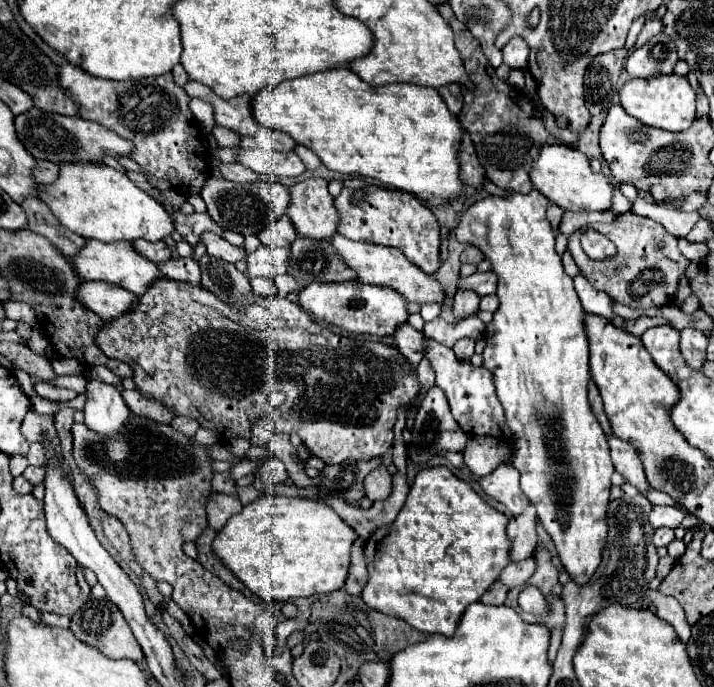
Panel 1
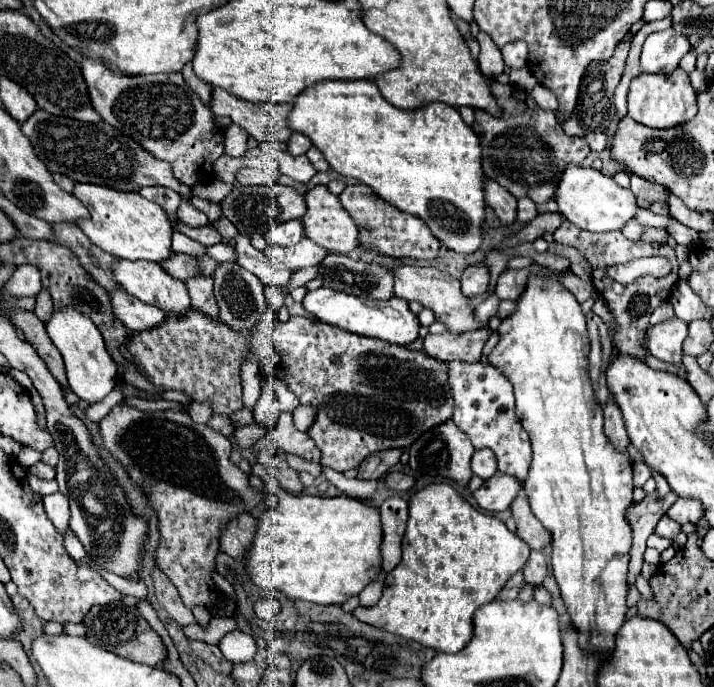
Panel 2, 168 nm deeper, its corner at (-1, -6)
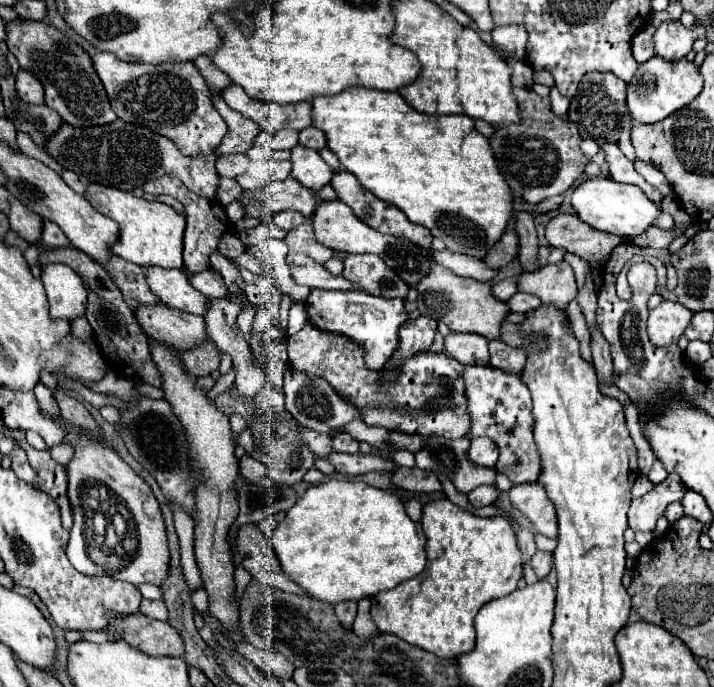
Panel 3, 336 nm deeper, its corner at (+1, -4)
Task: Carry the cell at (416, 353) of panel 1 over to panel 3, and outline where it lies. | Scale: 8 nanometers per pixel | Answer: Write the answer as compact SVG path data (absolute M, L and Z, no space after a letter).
M451 333L445 337L445 349L447 355L457 359L463 365L473 363L489 363L489 347L487 339L473 333Z

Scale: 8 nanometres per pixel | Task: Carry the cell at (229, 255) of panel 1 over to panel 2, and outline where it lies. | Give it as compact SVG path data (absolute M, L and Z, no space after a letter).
M239 231L235 238L235 261L243 269L247 269L255 277L259 277L263 281L263 285L271 285L271 287L285 285L293 273L283 263L279 263L279 261L267 257L265 253L253 249L247 234L239 233Z

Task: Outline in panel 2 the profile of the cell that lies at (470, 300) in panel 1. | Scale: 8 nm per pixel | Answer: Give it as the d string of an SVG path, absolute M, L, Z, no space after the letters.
M483 263L471 265L461 275L461 293L467 295L467 299L475 299L483 293L487 293L489 287L489 271L483 267Z

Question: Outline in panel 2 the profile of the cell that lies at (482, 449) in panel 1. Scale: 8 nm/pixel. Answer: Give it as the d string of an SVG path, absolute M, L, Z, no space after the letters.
M479 449L479 451L475 451L475 455L471 459L471 469L473 469L473 475L477 475L481 479L493 477L497 473L495 453L491 449Z

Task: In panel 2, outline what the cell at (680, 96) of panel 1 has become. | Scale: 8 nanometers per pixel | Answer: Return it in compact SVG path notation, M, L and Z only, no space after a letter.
M675 69L673 73L667 75L641 73L631 81L627 101L629 101L629 117L653 129L667 129L679 123L687 123L697 113L697 93L691 87L689 75L681 69Z

